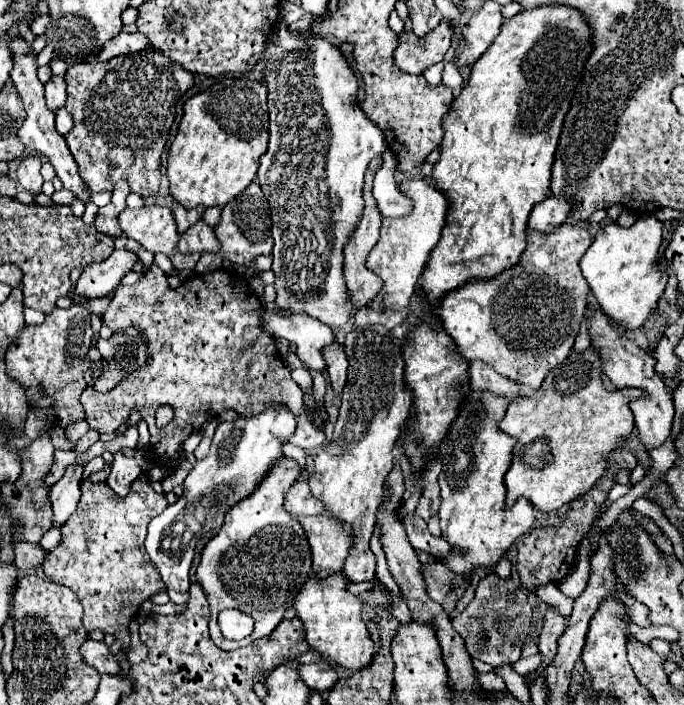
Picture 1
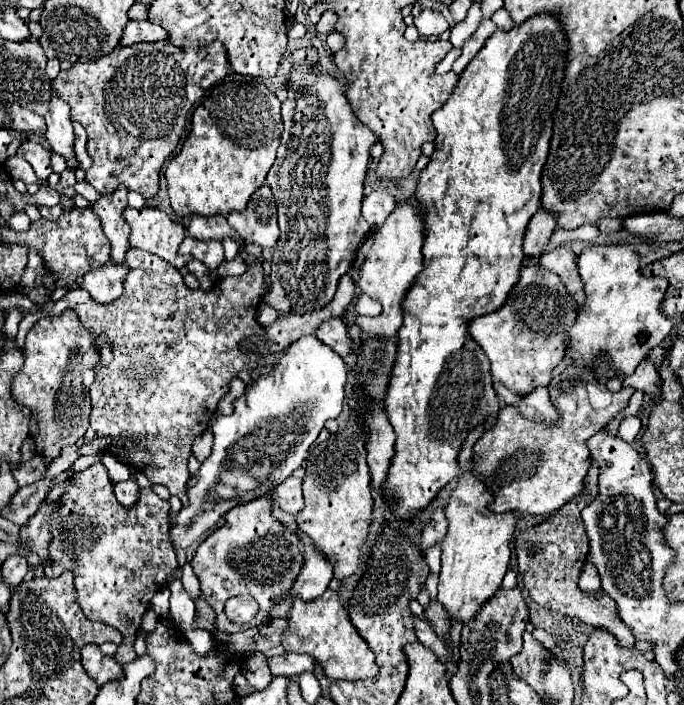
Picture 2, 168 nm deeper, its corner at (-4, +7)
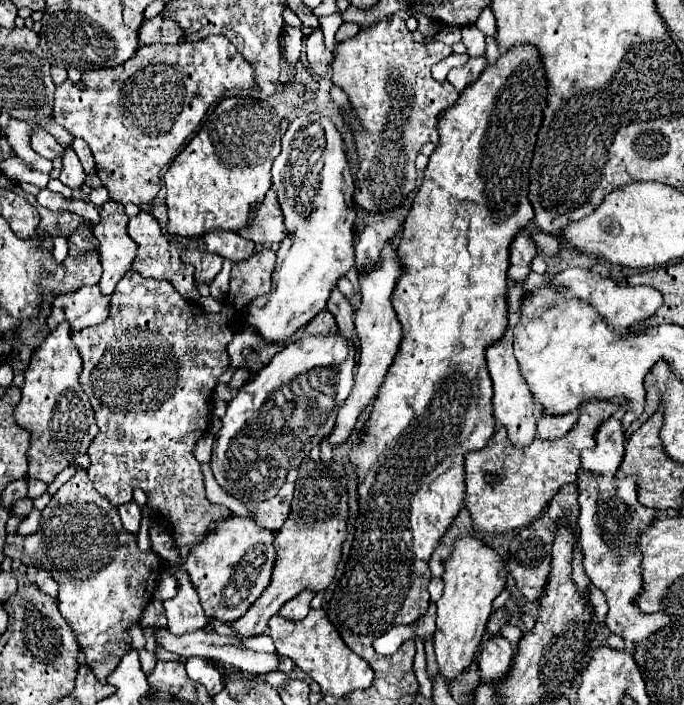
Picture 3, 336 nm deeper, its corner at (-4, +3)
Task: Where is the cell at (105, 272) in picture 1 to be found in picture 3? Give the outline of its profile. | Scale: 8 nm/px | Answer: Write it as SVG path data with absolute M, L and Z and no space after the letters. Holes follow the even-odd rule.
M83 286L77 292L69 292L59 296L53 302L51 316L47 324L51 330L61 322L71 324L71 332L97 326L107 320L109 314L109 298L103 298L99 286Z

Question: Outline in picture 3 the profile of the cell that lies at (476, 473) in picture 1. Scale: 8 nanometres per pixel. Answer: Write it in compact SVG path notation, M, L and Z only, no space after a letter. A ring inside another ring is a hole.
M459 536L449 560L445 562L445 592L437 600L437 630L433 636L433 650L439 664L439 674L445 682L453 682L479 652L487 620L493 614L491 602L505 588L505 566L501 556L473 536Z

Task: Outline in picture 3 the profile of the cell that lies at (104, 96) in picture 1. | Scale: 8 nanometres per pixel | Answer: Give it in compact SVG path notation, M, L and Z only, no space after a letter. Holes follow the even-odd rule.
M207 36L199 42L181 44L151 44L141 46L129 62L117 68L89 70L79 82L65 80L55 90L55 122L69 130L73 136L83 138L97 162L97 176L109 190L111 200L119 204L147 204L151 202L161 184L159 174L175 158L179 148L195 134L207 110L217 104L229 90L255 88L255 72L251 64L237 52L225 36Z

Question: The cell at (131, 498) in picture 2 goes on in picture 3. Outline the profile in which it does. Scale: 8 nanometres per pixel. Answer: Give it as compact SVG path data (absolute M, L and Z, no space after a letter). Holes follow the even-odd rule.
M131 500L123 506L119 506L119 516L121 516L121 522L123 522L123 528L131 534L137 534L139 530L139 524L141 524L141 510L139 506Z

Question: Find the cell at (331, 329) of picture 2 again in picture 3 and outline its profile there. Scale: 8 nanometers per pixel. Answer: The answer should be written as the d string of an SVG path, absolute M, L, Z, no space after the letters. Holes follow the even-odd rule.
M323 310L305 326L305 330L309 334L333 334L337 332L337 322L329 310Z

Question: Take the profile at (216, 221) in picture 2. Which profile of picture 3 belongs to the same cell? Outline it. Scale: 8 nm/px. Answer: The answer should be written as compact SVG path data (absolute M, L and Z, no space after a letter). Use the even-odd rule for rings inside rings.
M211 230L207 236L203 236L207 244L207 252L219 254L233 264L243 262L255 254L255 244L251 240L241 238L237 232L225 232L225 230Z

